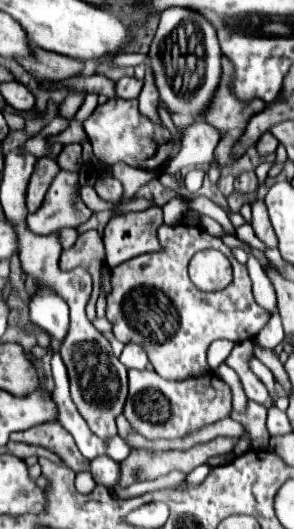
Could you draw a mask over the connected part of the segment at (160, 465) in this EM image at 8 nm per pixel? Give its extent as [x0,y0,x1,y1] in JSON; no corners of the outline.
[119,444,217,488]

